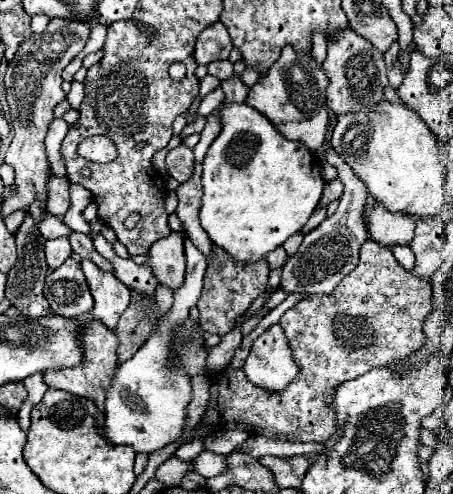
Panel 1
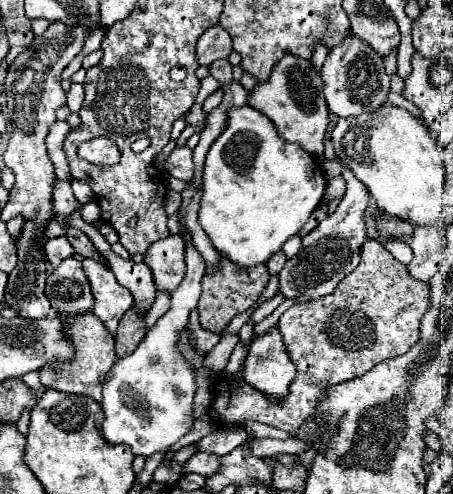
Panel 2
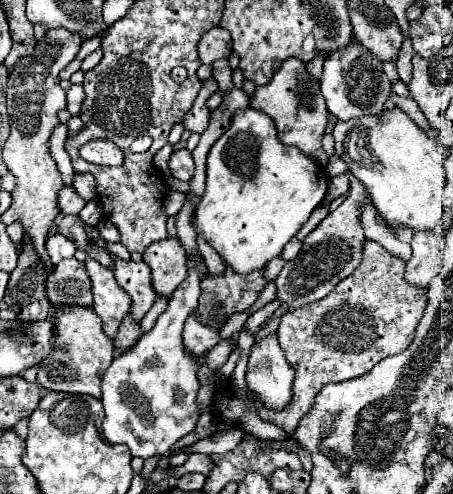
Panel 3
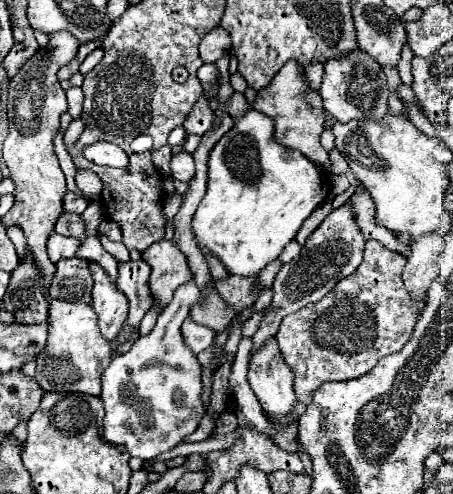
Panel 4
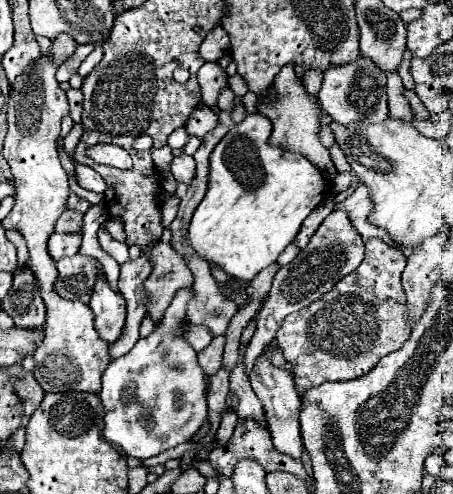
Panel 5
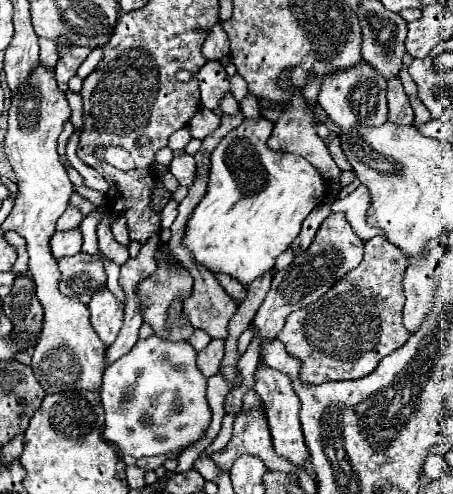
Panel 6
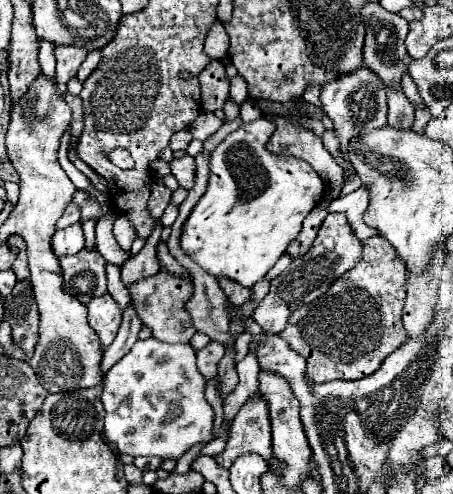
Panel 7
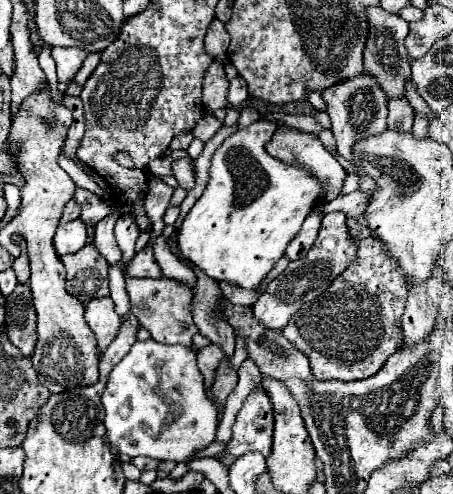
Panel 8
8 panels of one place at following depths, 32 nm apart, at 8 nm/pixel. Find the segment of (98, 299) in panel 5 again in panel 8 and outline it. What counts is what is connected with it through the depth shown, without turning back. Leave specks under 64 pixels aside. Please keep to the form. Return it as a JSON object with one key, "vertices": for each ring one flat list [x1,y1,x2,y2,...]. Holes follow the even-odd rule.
{"vertices":[[110,298,90,300,86,304,84,320,96,336,98,352,104,354,104,350,110,346,110,342,116,338,116,334,120,330,120,316,114,312,112,300]]}

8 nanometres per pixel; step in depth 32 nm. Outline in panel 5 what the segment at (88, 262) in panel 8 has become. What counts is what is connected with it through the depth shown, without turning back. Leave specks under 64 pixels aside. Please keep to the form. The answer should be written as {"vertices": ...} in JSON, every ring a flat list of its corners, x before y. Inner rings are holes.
{"vertices":[[76,254,72,258,62,258,56,262,60,280,56,282,56,292,64,296,66,300,80,300,88,304,90,292,100,276,104,276,104,270,96,258]]}

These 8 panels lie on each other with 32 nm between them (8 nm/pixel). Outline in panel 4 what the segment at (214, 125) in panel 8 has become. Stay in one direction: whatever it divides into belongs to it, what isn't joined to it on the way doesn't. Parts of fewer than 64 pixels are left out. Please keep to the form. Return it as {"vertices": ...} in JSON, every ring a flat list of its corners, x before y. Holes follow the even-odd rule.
{"vertices":[[202,94,200,100,196,102,196,106,192,108,192,112,188,114,188,120,184,122,184,130,188,134,206,134,214,124,214,112,210,110,208,102,206,102,206,96]]}

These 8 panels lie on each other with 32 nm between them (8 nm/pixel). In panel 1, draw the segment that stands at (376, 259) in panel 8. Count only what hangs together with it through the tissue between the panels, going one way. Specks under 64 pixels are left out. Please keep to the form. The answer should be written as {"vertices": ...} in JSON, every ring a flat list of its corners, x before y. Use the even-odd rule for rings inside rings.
{"vertices":[[366,240,358,266,332,294,306,298,282,314,280,326,298,366,298,376,288,384,288,392,284,396,266,396,266,392,260,392,260,388,246,380,242,368,226,368,216,374,210,386,210,404,202,420,214,430,232,428,248,432,252,426,258,426,270,438,282,434,278,436,280,440,326,442,338,428,328,408,332,388,420,348,424,342,422,322,430,310,430,284,408,274,388,248]]}

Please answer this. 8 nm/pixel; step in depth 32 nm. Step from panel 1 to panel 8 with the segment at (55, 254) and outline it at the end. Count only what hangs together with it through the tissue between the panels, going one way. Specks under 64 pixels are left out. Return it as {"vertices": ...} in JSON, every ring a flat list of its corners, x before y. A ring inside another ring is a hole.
{"vertices":[[72,220,68,224,58,226,54,236,54,248,60,256,78,252,84,244,88,244,88,234,86,234,86,226,80,220]]}

